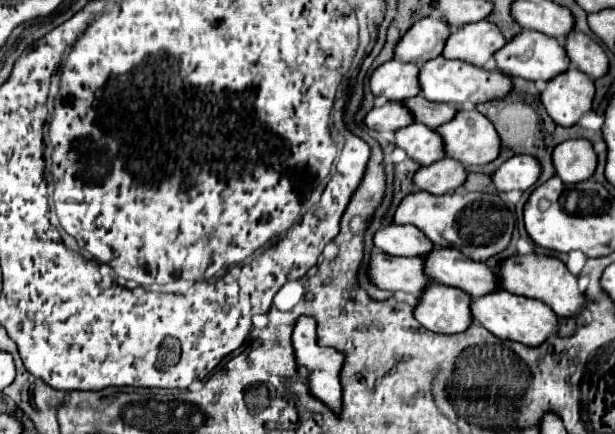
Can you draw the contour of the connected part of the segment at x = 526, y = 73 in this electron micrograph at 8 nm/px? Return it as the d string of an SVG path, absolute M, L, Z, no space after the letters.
M523 29L513 39L509 39L499 51L495 51L495 63L501 71L513 77L523 77L529 81L549 81L553 75L559 75L559 71L565 71L569 67L567 53L559 39L547 37L539 31L527 31Z

